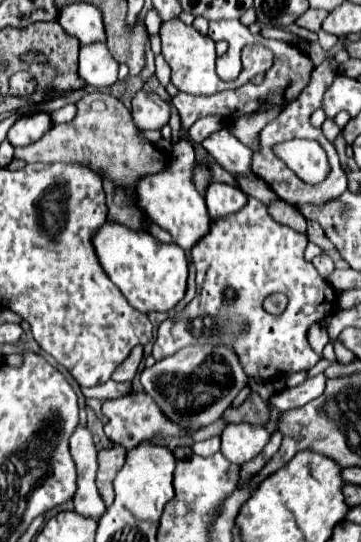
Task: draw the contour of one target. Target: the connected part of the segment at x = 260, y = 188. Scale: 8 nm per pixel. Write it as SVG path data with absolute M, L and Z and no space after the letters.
M243 175L241 179L235 179L239 185L241 185L241 189L247 193L247 195L253 195L253 197L257 197L257 199L261 199L265 205L269 205L271 201L275 201L277 199L277 195L269 189L269 185L265 183L265 181L261 181L261 179L249 179L247 175Z

